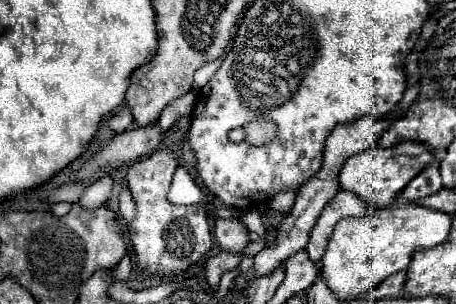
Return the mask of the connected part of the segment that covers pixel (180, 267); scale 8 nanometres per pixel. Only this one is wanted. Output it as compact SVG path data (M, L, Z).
M159 149L149 157L133 163L127 171L129 191L137 205L137 215L129 223L129 237L135 261L141 271L157 277L175 277L187 273L213 249L207 211L201 205L177 207L167 201L167 191L177 165L179 163L173 151Z

